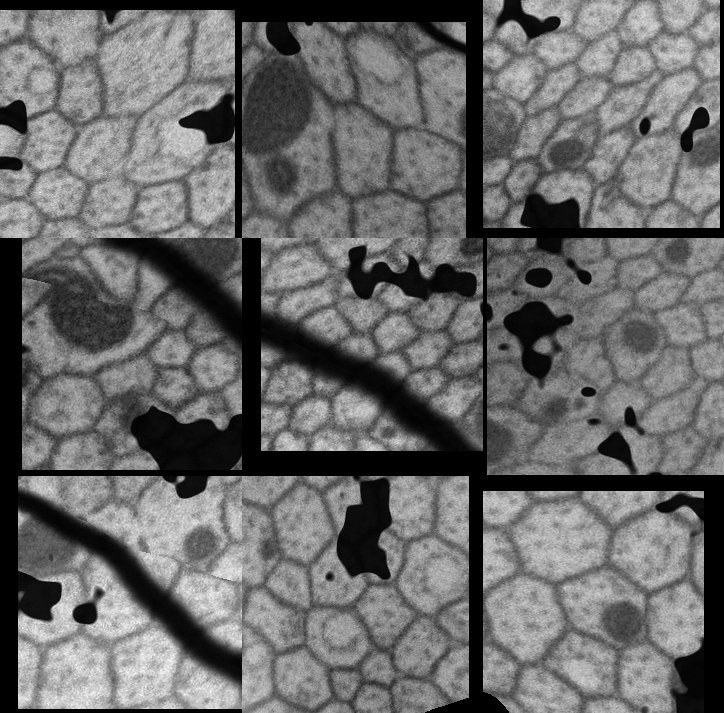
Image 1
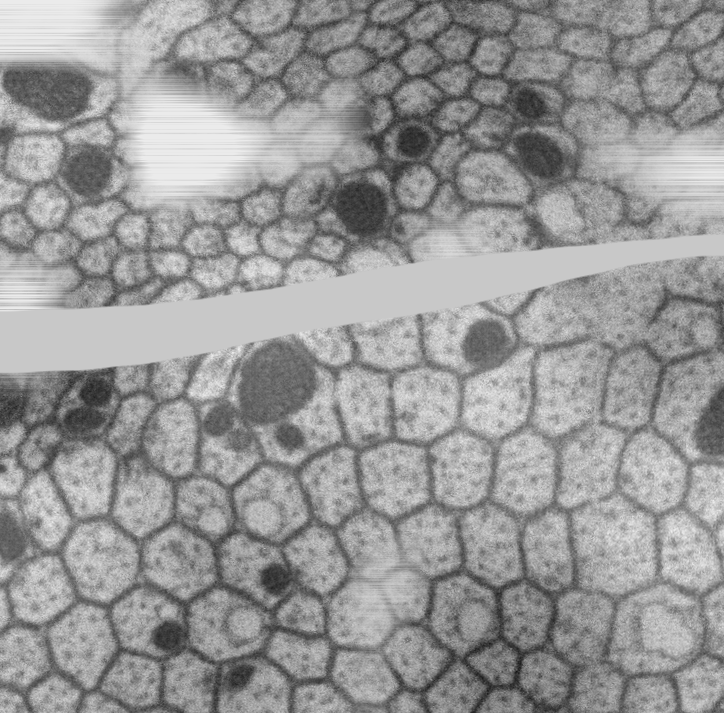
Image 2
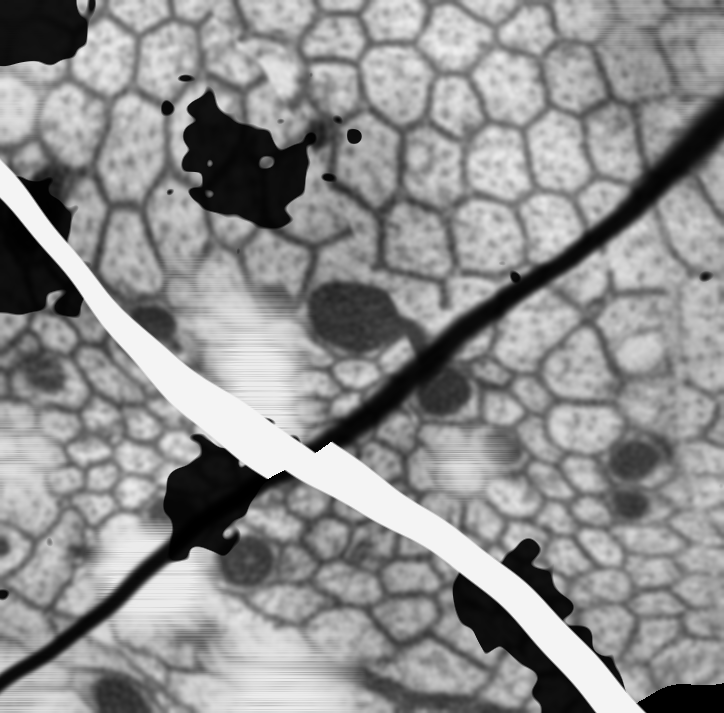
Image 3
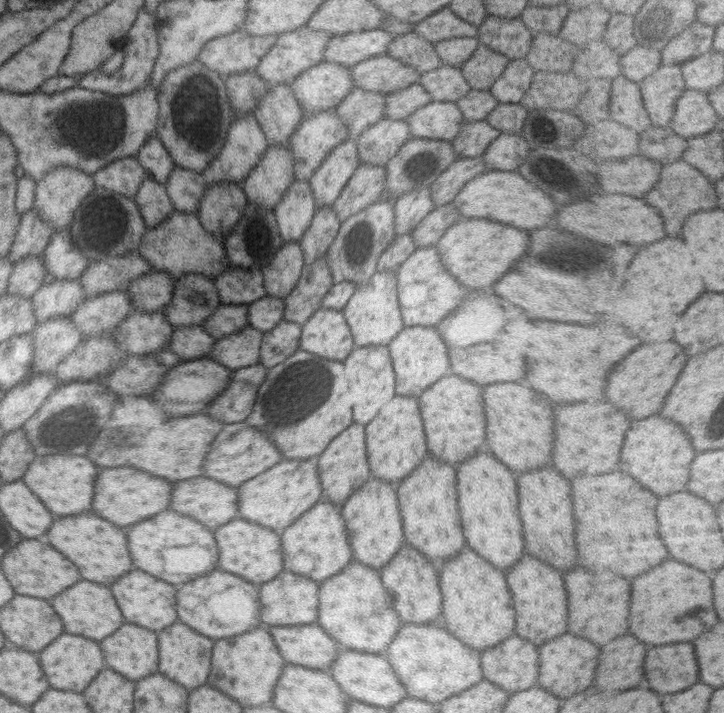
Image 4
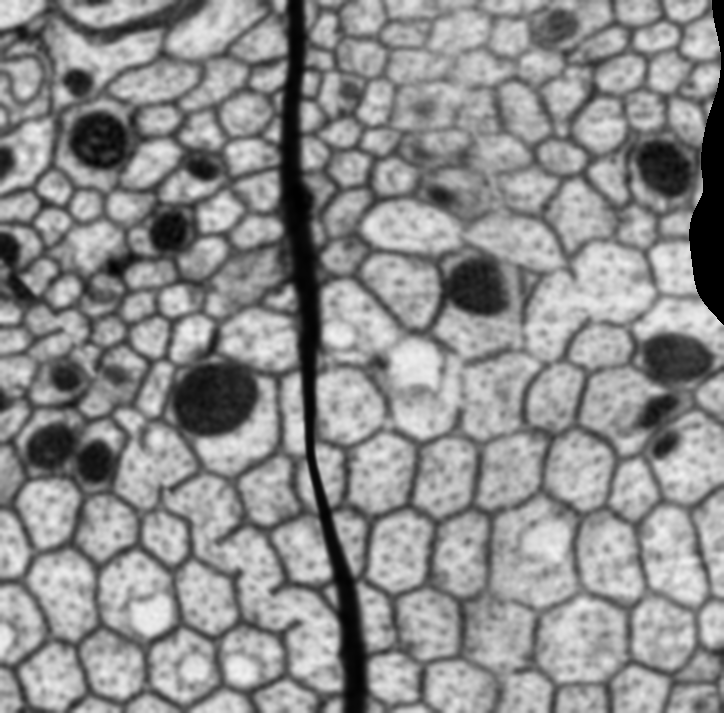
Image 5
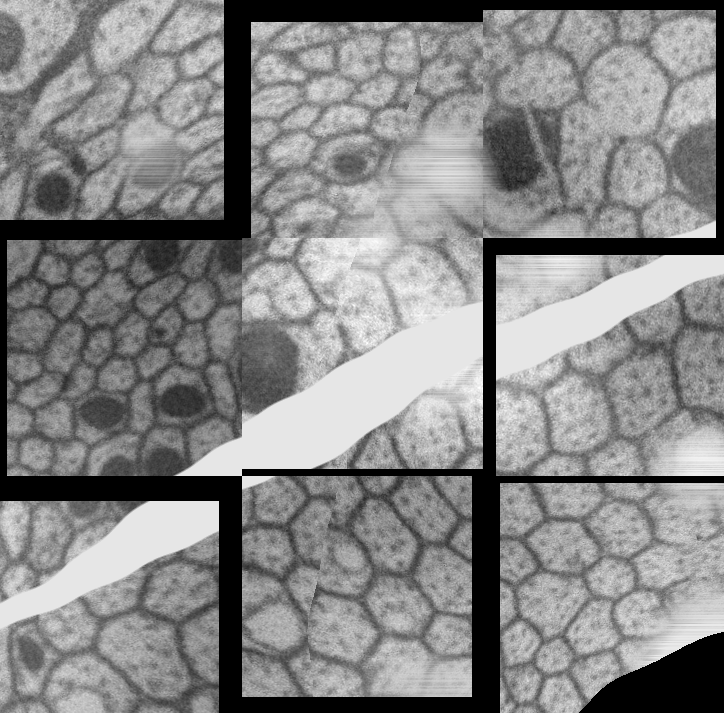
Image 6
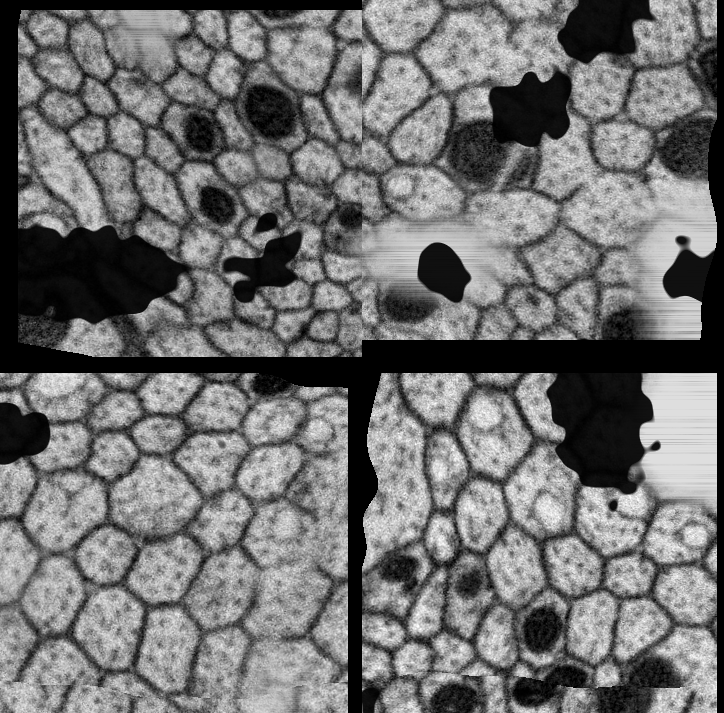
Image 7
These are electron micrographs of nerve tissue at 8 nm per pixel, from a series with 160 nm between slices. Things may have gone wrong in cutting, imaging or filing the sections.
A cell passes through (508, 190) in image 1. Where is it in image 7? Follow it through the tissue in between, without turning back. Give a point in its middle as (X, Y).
(469, 590)

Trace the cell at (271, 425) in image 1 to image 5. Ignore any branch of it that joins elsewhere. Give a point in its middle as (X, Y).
(142, 274)

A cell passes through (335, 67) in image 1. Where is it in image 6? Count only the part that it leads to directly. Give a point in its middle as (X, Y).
(273, 291)

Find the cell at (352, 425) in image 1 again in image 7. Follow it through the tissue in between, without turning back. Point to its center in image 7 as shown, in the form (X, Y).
(270, 161)

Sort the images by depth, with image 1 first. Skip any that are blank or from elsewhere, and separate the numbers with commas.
1, 2, 3, 4, 5, 6, 7

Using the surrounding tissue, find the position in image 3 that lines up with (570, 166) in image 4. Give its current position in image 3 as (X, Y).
(657, 473)

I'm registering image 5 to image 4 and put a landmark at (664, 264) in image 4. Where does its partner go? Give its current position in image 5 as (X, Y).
(552, 296)

